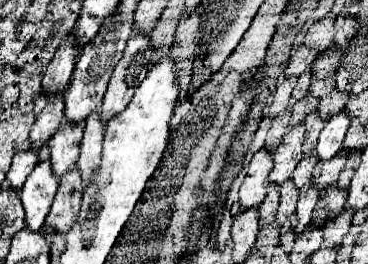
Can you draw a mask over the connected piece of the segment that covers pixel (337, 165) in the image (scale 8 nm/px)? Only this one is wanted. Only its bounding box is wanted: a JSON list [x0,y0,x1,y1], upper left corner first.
[314,149,348,189]

